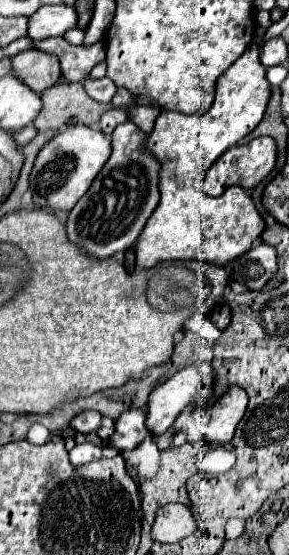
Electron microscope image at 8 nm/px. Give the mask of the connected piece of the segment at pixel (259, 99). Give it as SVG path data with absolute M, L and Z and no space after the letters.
M251 44L221 76L221 82L217 82L213 106L205 114L197 118L197 114L187 116L163 110L157 116L155 128L147 136L145 150L161 164L161 200L133 248L139 266L153 268L163 260L203 260L223 266L245 254L261 236L265 222L245 190L231 186L221 196L211 198L202 187L209 167L261 122L271 96L265 72L265 66L259 62L259 46Z

